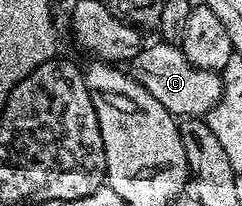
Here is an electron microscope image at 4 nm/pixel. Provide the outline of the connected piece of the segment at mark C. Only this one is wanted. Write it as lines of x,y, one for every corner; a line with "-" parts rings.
155,41
150,47
149,44
142,46
138,55
131,60
131,74
133,80
143,89
147,89
147,93
151,93
151,97
155,97
155,101
159,101
159,105
163,105
163,109
167,109
174,117
208,116
221,96
221,76
218,72
198,69
195,65
191,65
191,61
187,61
180,46
162,41

